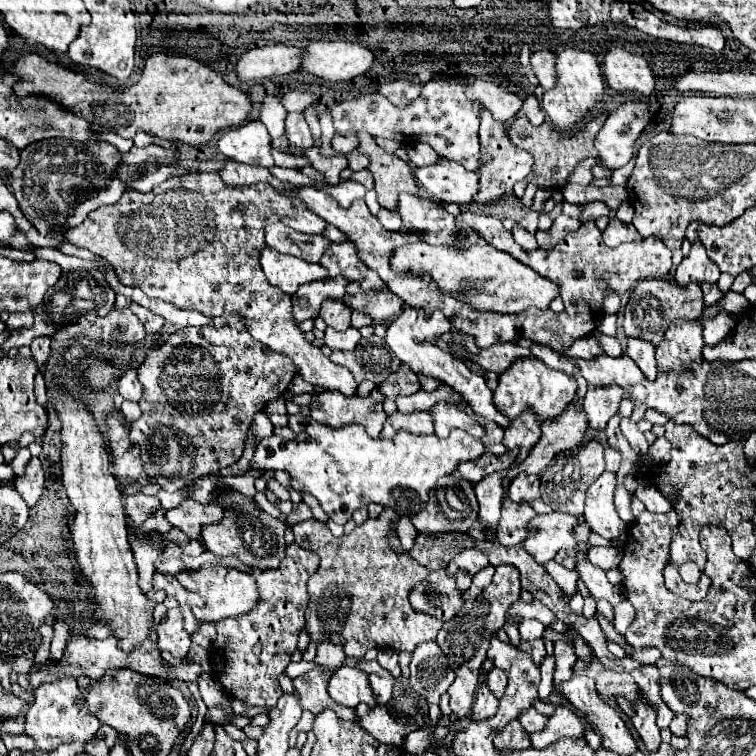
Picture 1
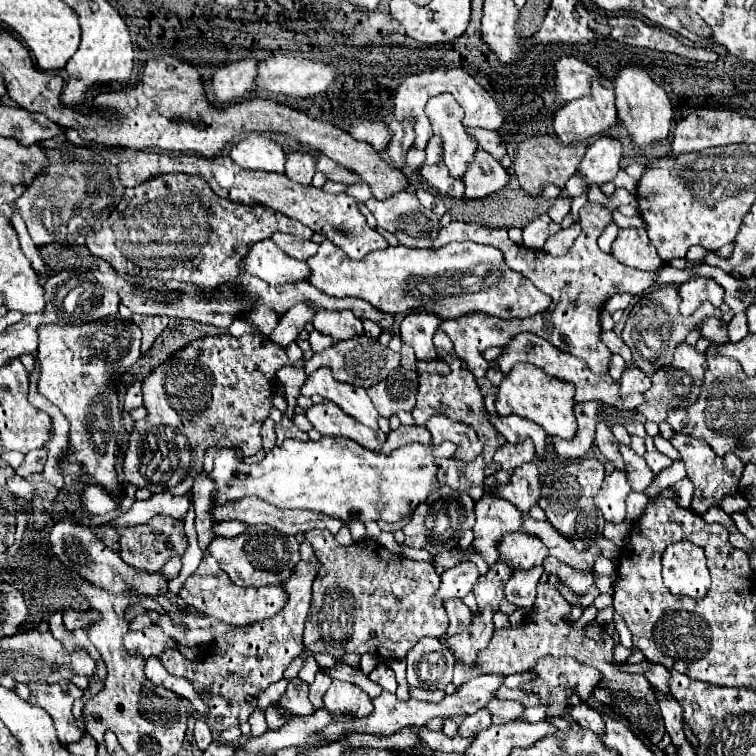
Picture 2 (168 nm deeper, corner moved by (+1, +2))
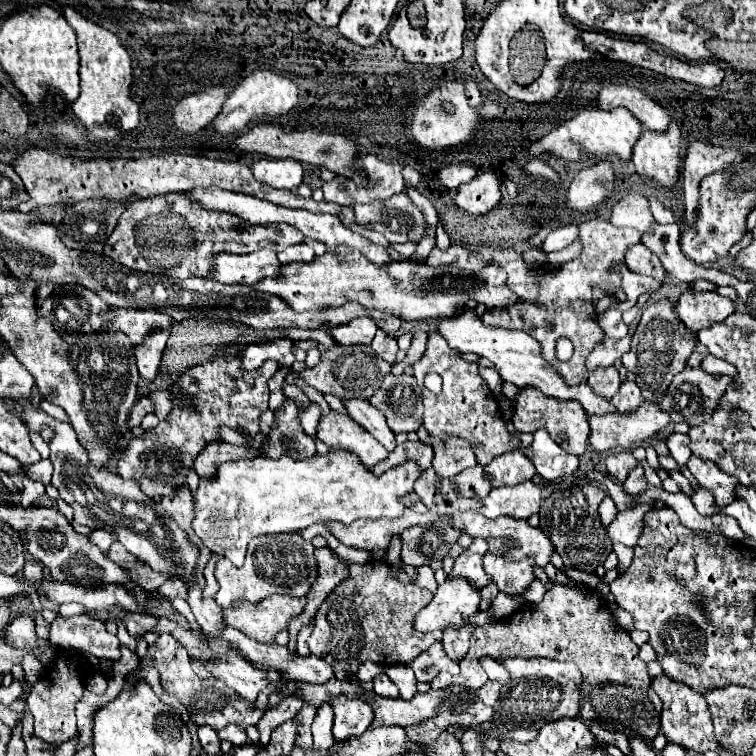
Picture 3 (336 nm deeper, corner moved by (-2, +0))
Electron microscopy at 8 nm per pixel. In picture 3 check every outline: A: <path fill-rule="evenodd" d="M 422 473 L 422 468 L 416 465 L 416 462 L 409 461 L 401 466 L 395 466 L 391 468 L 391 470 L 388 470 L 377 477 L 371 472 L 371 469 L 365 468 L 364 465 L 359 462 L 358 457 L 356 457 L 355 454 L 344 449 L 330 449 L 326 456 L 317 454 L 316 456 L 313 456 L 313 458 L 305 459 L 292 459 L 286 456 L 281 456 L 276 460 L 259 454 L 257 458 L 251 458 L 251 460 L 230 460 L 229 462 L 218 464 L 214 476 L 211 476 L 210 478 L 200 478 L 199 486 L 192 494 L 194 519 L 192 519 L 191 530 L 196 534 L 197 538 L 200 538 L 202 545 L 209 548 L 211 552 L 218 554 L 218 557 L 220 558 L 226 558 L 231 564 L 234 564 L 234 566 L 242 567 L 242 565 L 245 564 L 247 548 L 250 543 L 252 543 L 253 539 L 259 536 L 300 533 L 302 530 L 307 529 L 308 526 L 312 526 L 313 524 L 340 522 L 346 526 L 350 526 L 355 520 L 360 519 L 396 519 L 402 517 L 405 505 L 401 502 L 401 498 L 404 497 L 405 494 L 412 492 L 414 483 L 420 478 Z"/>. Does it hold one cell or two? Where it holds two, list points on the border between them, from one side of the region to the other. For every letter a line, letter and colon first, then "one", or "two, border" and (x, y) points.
A: one

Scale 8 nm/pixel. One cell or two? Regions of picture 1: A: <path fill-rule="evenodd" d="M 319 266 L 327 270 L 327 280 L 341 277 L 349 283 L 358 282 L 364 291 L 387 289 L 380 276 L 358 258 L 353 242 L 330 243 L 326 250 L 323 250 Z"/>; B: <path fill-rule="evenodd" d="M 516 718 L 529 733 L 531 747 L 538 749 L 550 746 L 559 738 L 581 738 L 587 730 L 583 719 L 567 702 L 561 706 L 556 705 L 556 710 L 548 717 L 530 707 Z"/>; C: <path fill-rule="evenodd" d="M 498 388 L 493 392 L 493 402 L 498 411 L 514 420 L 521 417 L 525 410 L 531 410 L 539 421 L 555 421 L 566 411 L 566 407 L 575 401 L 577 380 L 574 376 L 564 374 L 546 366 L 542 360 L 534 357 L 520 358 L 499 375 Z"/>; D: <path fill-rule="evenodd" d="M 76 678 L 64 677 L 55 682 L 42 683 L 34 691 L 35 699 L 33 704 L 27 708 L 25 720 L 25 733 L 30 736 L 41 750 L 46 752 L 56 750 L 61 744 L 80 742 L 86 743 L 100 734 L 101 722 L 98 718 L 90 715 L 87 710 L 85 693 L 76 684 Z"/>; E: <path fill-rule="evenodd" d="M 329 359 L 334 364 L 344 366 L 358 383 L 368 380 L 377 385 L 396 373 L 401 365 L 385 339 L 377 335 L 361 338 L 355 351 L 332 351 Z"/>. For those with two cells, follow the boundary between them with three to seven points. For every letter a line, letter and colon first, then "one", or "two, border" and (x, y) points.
A: one
B: two, border (547, 717), (540, 731), (529, 734)
C: one
D: one
E: one

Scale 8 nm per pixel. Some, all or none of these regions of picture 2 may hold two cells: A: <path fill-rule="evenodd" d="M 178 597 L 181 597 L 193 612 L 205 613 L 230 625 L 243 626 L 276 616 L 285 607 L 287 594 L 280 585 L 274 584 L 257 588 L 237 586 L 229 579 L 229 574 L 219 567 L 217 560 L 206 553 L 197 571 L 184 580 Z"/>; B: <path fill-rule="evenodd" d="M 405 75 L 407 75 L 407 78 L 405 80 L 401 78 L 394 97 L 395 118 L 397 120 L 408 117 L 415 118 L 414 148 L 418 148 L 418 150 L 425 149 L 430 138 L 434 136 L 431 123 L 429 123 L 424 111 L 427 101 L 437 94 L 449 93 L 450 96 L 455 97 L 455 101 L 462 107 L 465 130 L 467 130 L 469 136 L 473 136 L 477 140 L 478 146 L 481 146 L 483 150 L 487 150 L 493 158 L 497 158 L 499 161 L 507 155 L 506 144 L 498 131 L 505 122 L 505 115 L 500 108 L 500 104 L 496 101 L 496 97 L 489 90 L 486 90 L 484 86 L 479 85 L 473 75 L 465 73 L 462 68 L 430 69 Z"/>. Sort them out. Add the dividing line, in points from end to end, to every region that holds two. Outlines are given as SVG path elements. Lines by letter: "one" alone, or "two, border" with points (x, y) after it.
A: one
B: two, border (466, 127), (478, 126), (497, 130)

